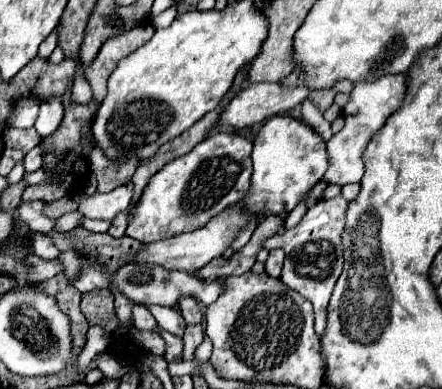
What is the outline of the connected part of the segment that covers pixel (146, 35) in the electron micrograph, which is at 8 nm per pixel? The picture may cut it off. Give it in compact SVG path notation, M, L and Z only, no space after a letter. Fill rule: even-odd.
M151 24L137 26L135 30L129 30L115 36L115 38L109 38L101 46L99 54L95 56L95 60L91 64L81 64L83 76L91 84L93 98L97 102L103 102L103 98L107 94L107 78L111 76L111 72L115 70L119 60L129 56L131 52L135 52L143 44L147 44L153 34L155 34L155 30Z

